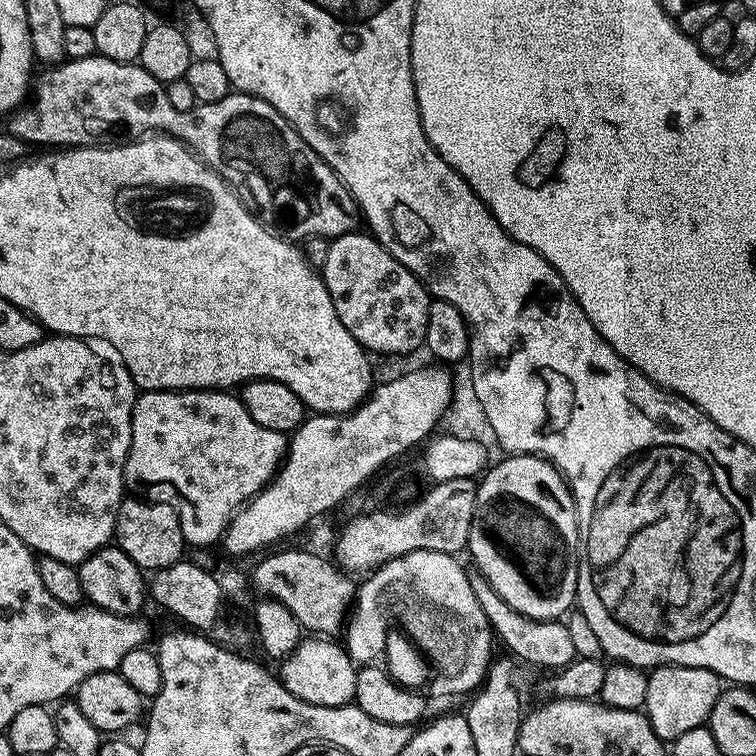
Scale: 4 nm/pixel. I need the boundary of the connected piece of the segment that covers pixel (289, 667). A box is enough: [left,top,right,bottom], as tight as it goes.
[279,638,358,706]

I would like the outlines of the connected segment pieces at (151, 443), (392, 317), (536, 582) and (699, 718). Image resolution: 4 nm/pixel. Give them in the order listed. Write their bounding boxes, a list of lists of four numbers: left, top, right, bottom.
[[124,390,286,548],[322,230,430,356],[467,454,582,620],[642,662,722,742]]

